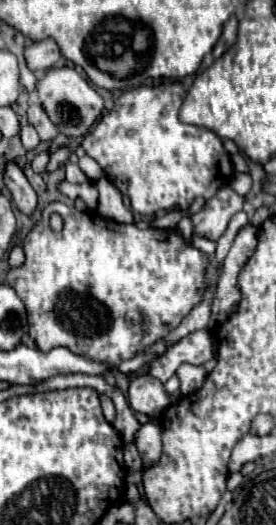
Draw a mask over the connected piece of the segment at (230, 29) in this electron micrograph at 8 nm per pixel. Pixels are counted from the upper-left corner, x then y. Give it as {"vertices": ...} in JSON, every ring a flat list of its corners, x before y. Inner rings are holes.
{"vertices":[[233,16,233,18,229,18,225,22,225,26,223,26,223,38,227,40,227,46,231,46,235,42,235,38,237,38,237,16]]}

